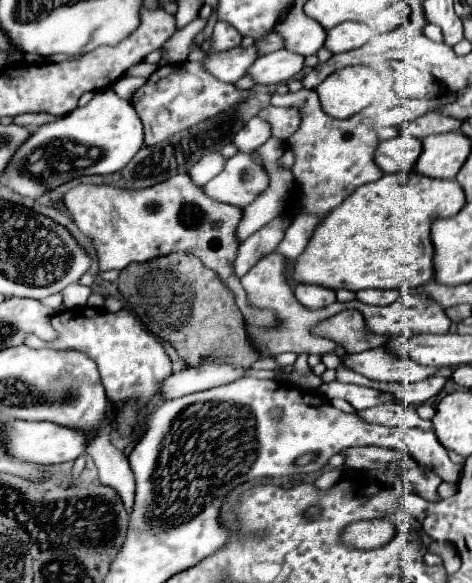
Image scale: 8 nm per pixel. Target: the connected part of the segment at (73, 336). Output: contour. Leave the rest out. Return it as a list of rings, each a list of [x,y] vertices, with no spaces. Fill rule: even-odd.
[[[95,308],[63,310],[51,318],[51,326],[59,332],[59,338],[55,342],[43,342],[35,334],[27,334],[23,344],[31,348],[79,350],[91,356],[91,360],[97,362],[107,400],[113,406],[123,406],[123,402],[127,400],[127,408],[123,406],[123,410],[119,410],[119,418],[115,418],[115,424],[121,436],[131,436],[133,430],[137,428],[139,414],[149,406],[151,398],[159,392],[163,378],[169,378],[171,374],[171,360],[165,354],[161,342],[141,326],[137,316],[129,308],[123,308],[117,314],[101,312]],[[65,316],[81,316],[81,318],[65,318]]]

